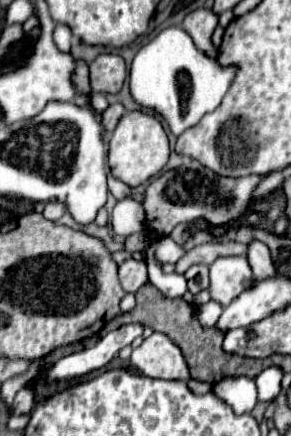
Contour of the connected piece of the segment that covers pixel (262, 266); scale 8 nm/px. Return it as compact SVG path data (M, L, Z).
M257 239L249 241L245 255L247 255L247 261L251 265L251 271L253 271L255 279L267 279L275 273L273 261L271 261L271 251L265 243L261 243Z

